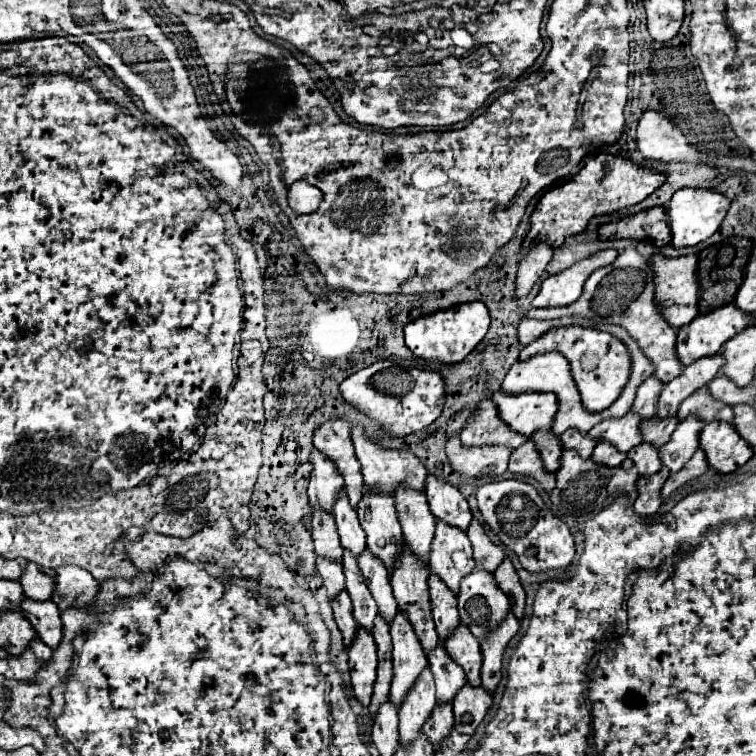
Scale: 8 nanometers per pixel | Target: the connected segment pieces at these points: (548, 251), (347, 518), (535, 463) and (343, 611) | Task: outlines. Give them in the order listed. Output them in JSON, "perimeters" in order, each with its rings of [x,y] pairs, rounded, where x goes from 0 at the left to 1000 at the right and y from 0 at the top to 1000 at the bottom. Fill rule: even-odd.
{"perimeters":[[[[714,321],[698,332],[698,337],[690,343],[690,348],[685,353],[685,364],[683,364],[683,380],[680,380],[683,398],[688,398],[690,393],[696,393],[701,388],[704,377],[712,372],[712,366],[722,356],[725,345],[730,343],[730,335],[733,335],[733,329],[722,321]]],[[[452,652],[442,668],[442,687],[444,687],[452,724],[463,729],[468,737],[474,737],[484,726],[484,708],[474,692],[471,676],[460,665],[458,652]]],[[[698,583],[690,591],[685,591],[685,594],[677,597],[675,612],[672,612],[672,623],[680,626],[680,628],[709,634],[722,652],[728,652],[733,647],[733,639],[735,639],[733,626],[720,623],[714,599],[712,599],[712,594],[706,591],[704,583]]],[[[452,782],[452,784],[442,792],[439,806],[442,806],[444,827],[447,827],[447,832],[452,835],[455,853],[463,856],[463,848],[468,848],[468,840],[471,840],[471,835],[474,835],[474,827],[468,824],[468,816],[466,816],[466,808],[463,808],[463,790],[458,787],[458,782]]]]}

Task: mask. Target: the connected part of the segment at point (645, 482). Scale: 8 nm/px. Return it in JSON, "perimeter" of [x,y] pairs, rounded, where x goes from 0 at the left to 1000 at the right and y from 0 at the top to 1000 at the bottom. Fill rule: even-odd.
{"perimeter":[[[876,618],[868,628],[857,631],[857,634],[847,634],[841,639],[844,644],[844,660],[839,665],[839,676],[844,681],[865,681],[873,671],[873,647],[878,642],[878,636],[884,634],[884,620]]]}

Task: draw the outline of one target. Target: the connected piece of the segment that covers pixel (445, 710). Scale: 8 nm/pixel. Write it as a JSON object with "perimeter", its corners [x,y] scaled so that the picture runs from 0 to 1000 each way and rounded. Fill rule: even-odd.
{"perimeter":[[[577,933],[569,951],[563,954],[563,962],[558,962],[558,970],[569,978],[569,983],[574,985],[574,991],[582,988],[585,978],[590,972],[595,972],[601,964],[601,943],[598,943],[598,933]]]}

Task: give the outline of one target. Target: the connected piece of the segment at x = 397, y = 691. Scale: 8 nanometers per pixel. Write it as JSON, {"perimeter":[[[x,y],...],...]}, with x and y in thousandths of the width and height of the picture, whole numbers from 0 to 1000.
{"perimeter":[[[526,811],[521,821],[516,824],[516,840],[519,840],[519,874],[521,874],[521,898],[513,927],[524,935],[532,933],[542,911],[548,909],[553,893],[561,882],[566,882],[566,872],[553,851],[553,843],[548,840],[548,832],[542,829],[537,813]]]}

